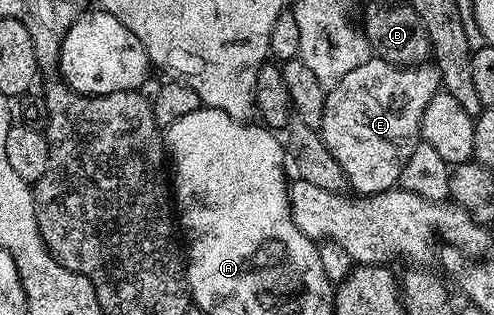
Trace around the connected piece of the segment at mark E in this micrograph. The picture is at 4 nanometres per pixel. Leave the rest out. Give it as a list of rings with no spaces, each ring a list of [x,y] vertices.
[[[372,57],[365,65],[357,65],[353,73],[345,73],[345,77],[341,77],[341,81],[327,91],[325,113],[317,130],[323,136],[329,153],[333,153],[333,161],[341,165],[347,186],[356,196],[385,193],[398,184],[405,161],[409,161],[413,149],[421,142],[421,117],[429,101],[433,101],[440,91],[439,71],[434,62],[398,67],[378,57]]]

